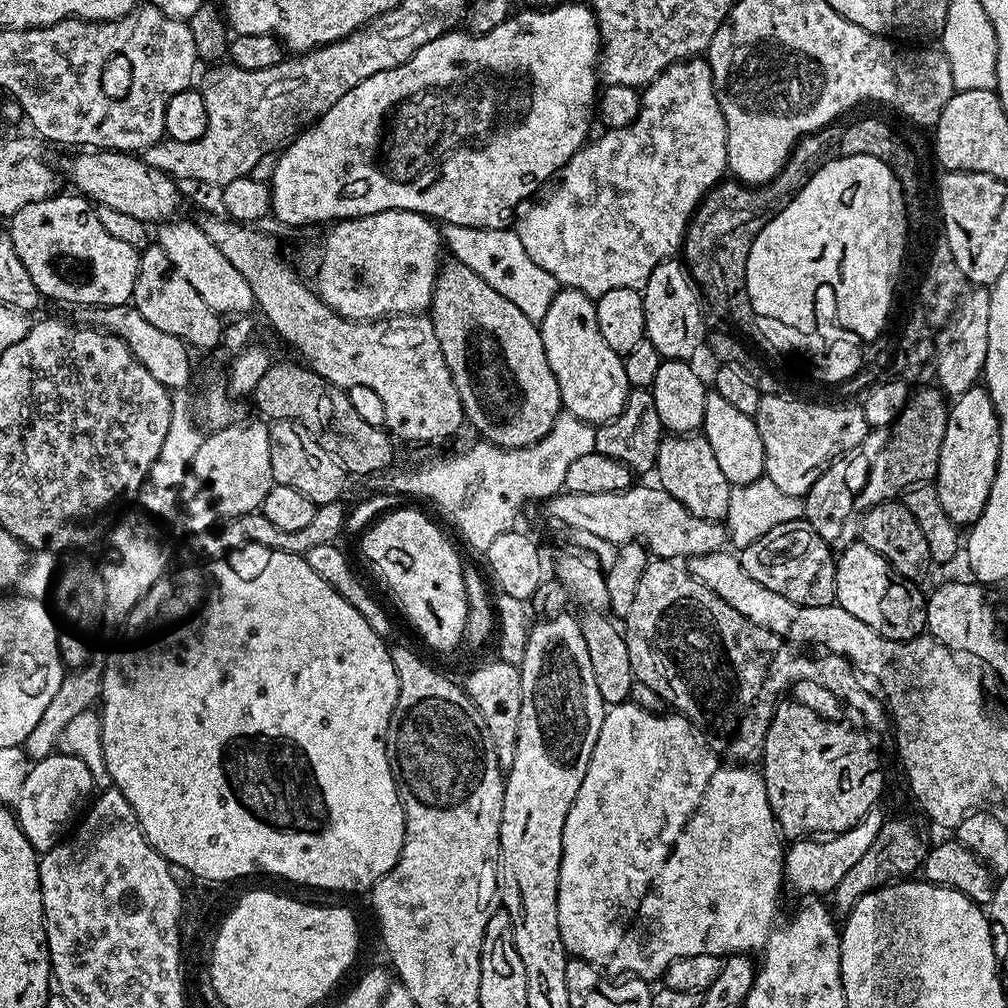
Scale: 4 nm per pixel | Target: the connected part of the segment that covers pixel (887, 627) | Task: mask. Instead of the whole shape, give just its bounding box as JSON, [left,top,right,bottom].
[836,542,928,640]

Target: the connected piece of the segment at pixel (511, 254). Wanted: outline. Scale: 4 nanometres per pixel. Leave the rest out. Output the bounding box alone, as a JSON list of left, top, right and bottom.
[442,224,558,321]

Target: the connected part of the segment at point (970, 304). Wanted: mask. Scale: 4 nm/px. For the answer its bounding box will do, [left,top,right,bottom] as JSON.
[934,286,991,398]

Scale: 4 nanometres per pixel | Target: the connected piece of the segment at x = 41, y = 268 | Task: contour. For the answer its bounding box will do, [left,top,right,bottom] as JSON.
[10,194,140,306]

